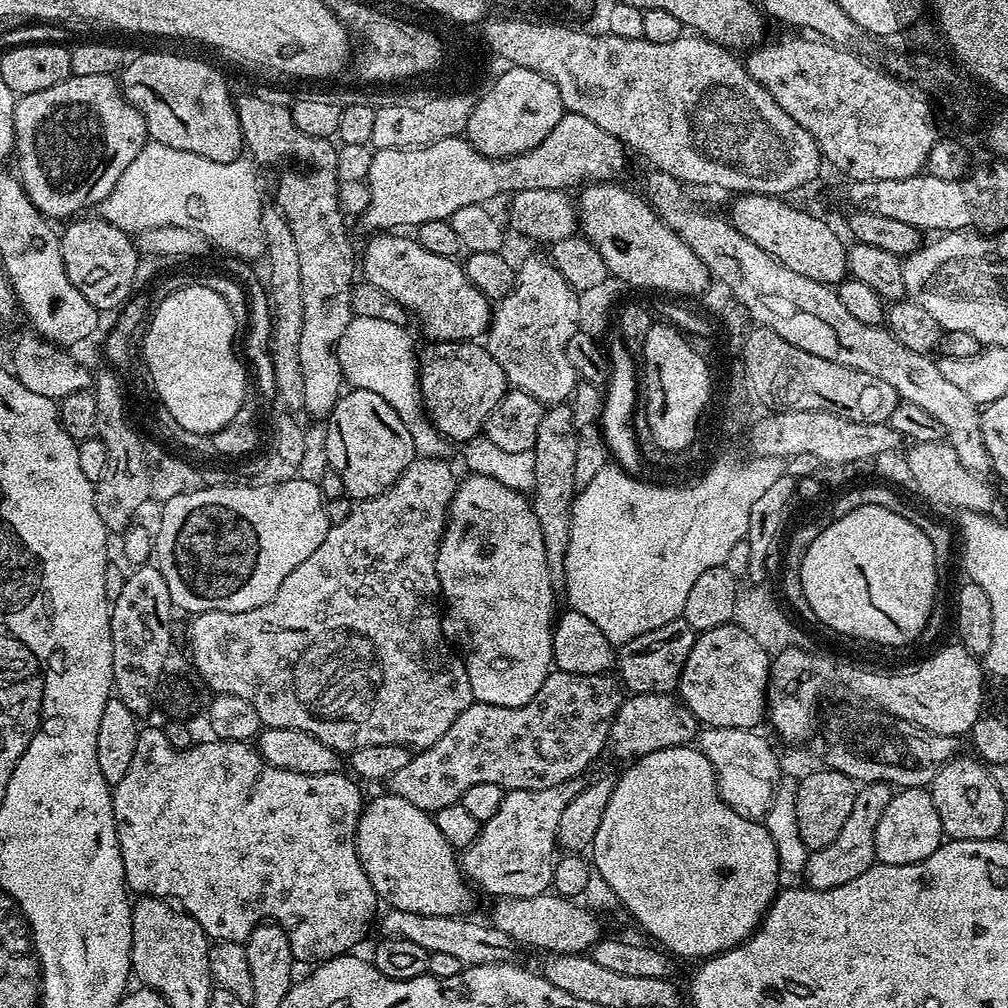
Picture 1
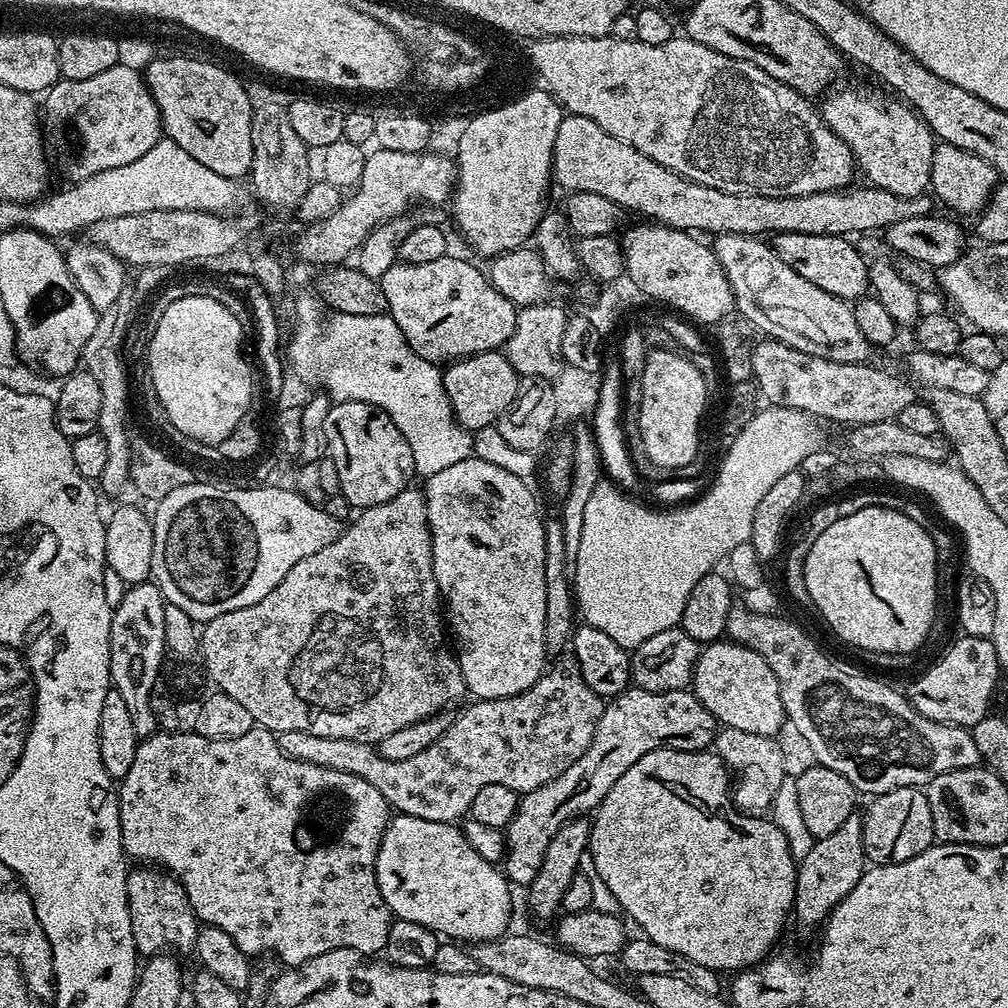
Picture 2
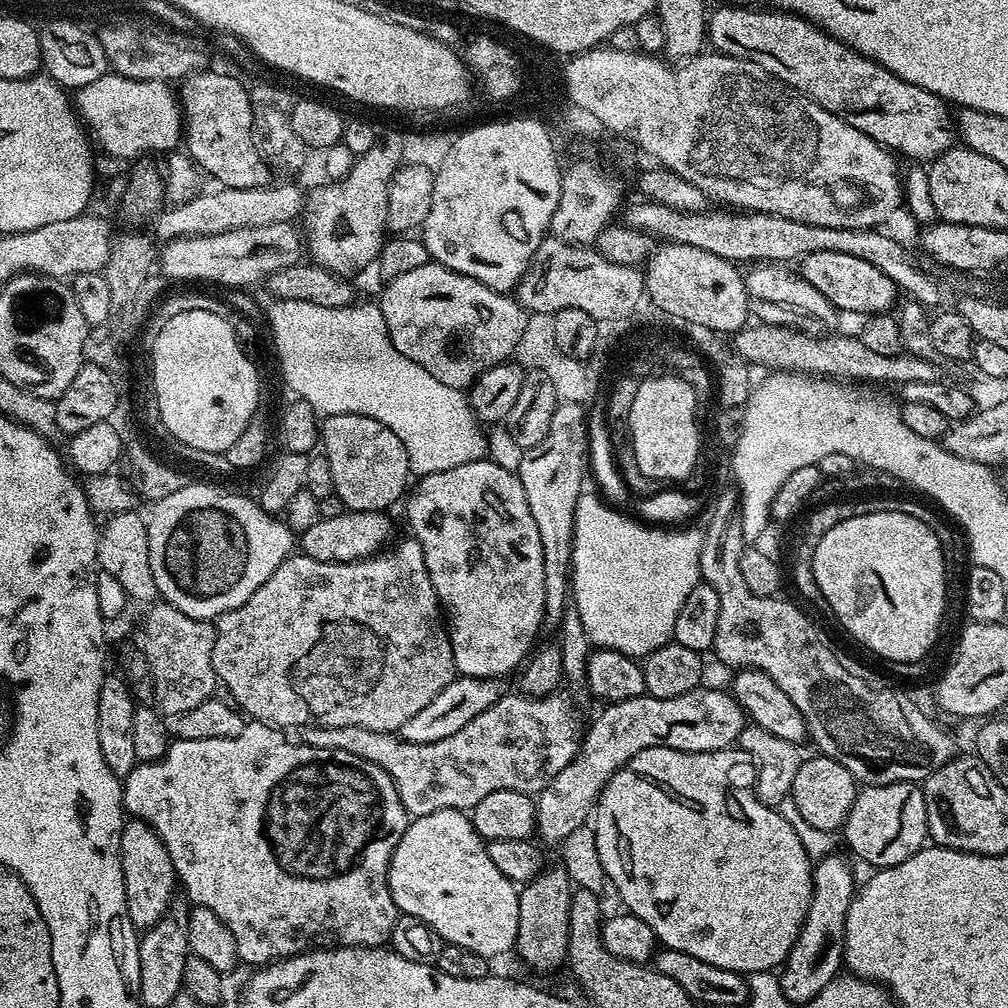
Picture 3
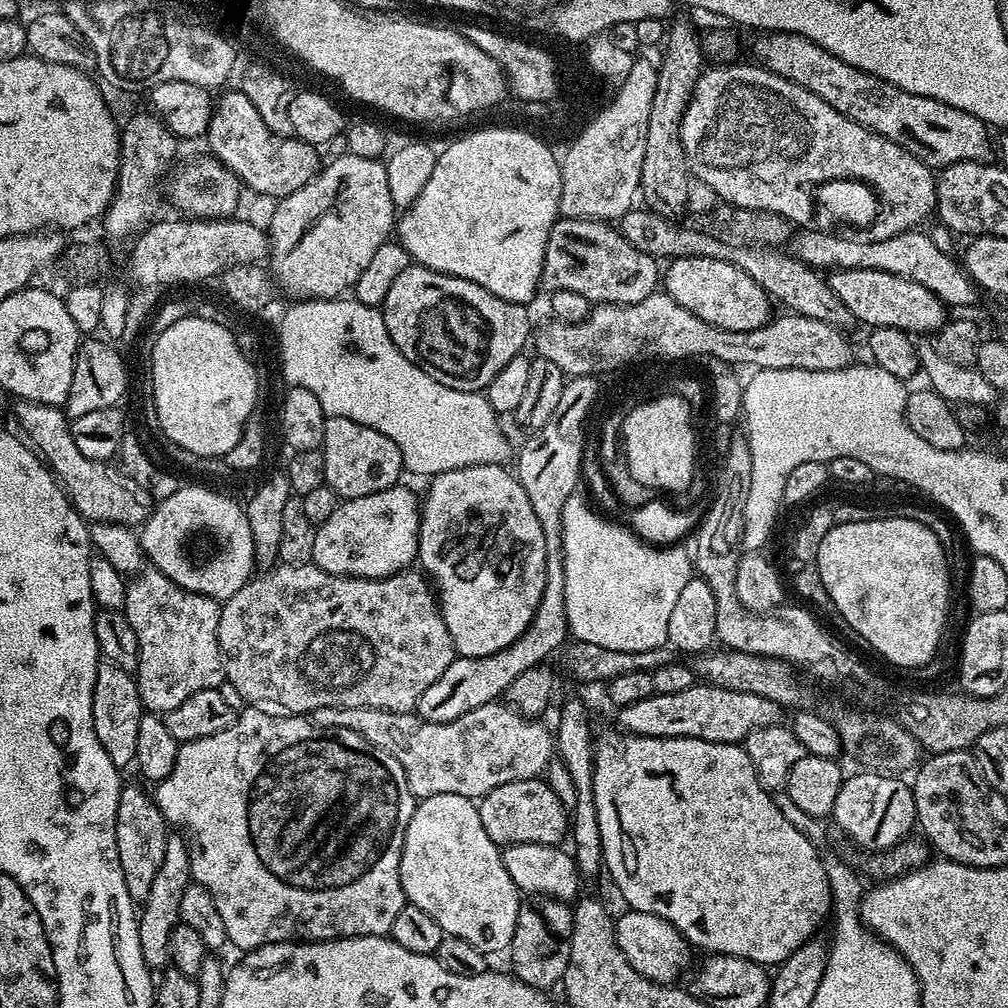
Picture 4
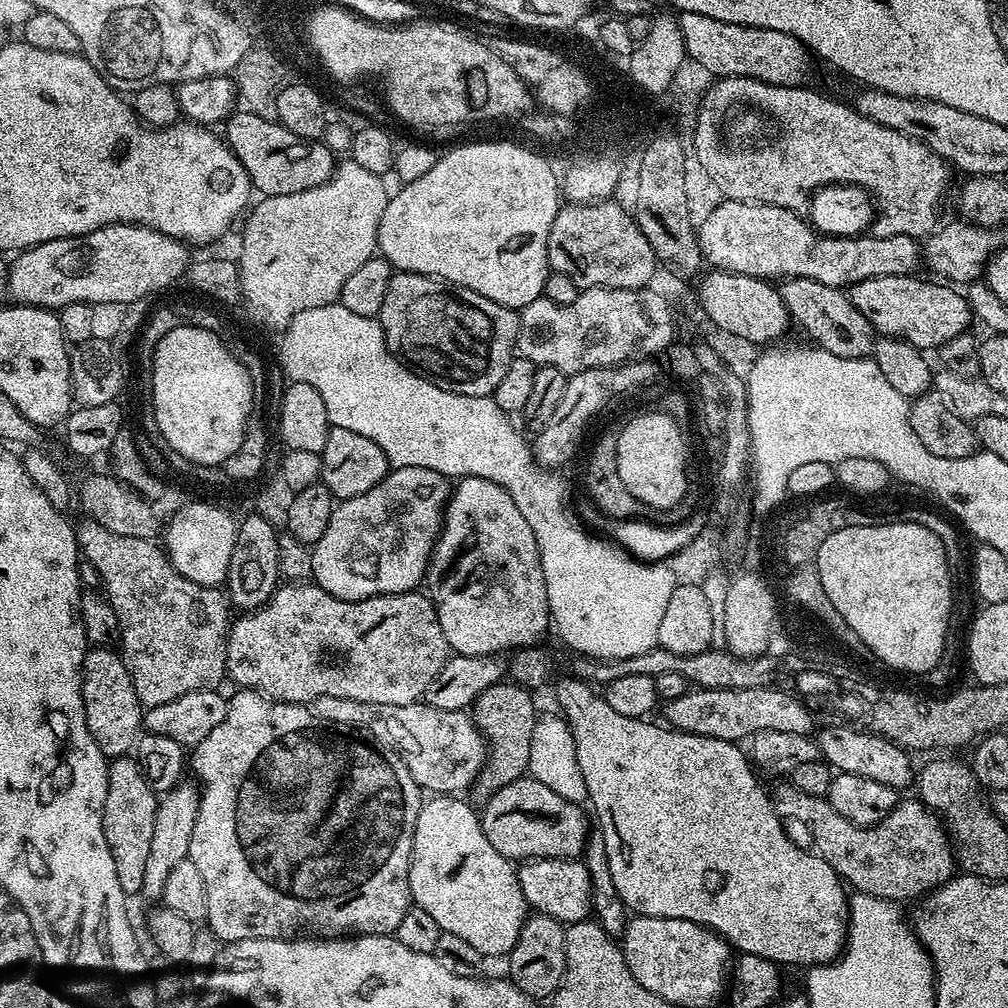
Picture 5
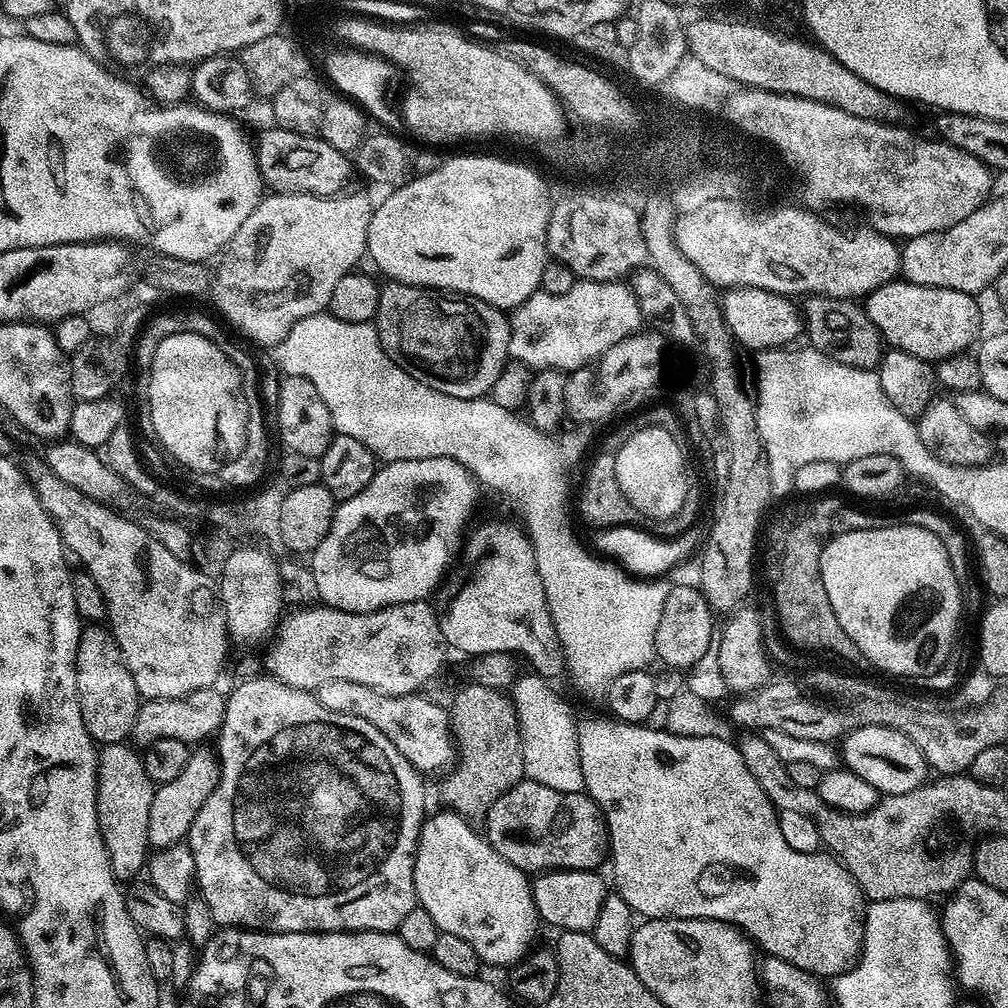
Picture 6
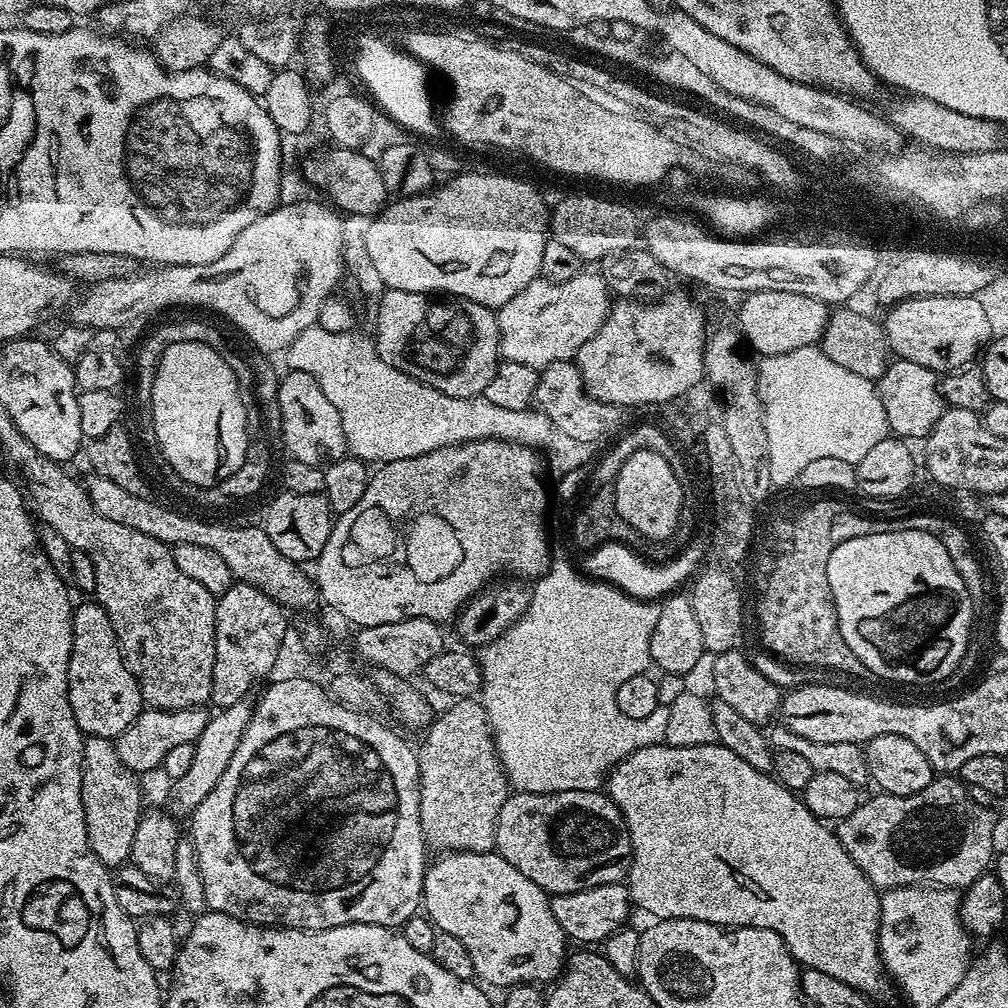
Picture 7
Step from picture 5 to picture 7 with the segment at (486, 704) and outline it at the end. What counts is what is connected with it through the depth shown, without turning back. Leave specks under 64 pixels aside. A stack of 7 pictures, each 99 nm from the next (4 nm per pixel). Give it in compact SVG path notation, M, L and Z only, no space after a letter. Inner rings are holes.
M476 698L457 699L450 703L444 713L437 715L423 733L424 745L419 745L420 757L420 794L419 824L425 845L437 852L474 852L493 851L496 847L497 818L502 802L510 794L508 773L500 763L496 753L496 741L492 739L492 728L488 725L488 715L483 703Z

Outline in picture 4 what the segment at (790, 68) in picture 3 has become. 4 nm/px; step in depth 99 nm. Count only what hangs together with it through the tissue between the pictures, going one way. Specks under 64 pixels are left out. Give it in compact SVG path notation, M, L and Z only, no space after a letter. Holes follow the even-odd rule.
M769 32L757 37L755 59L769 72L810 90L810 94L818 94L826 106L834 106L838 114L858 122L858 126L866 126L871 132L902 146L929 168L939 170L958 162L993 159L994 140L988 137L989 125L974 114L929 96L910 94L834 58L834 54L801 36Z

